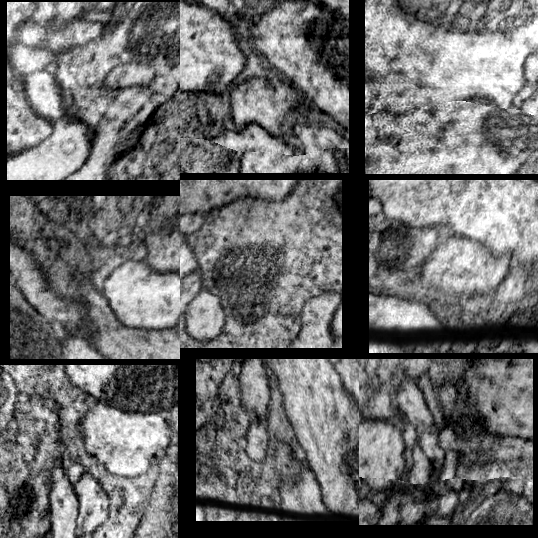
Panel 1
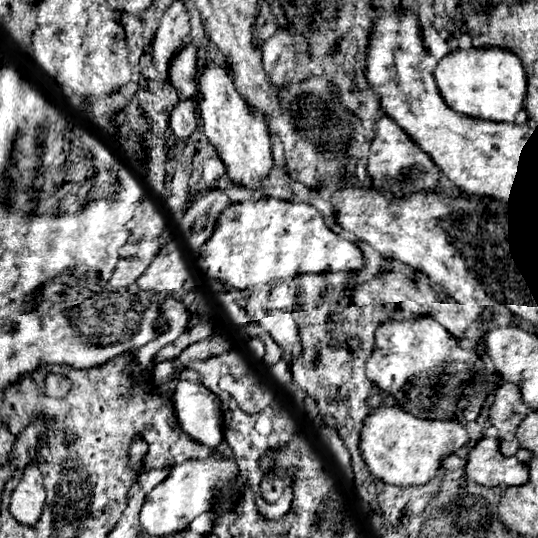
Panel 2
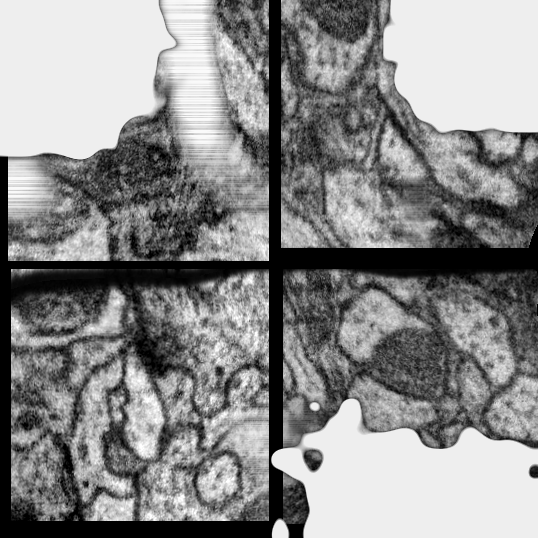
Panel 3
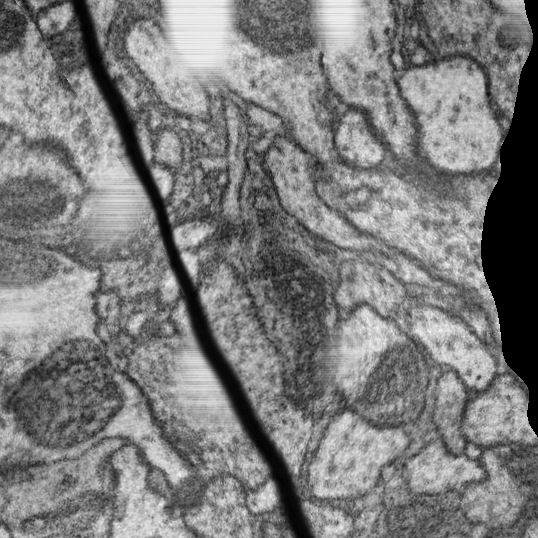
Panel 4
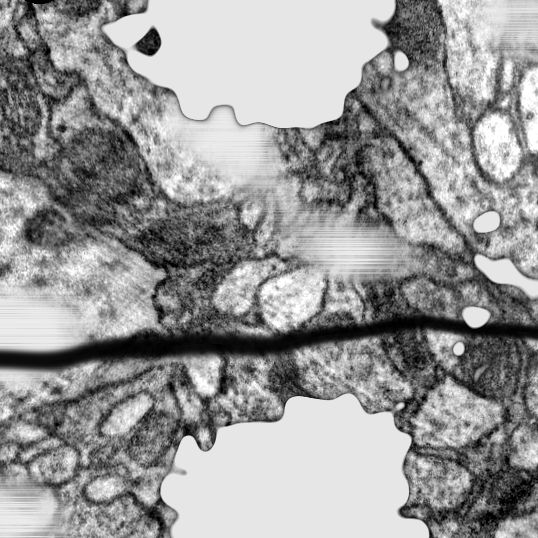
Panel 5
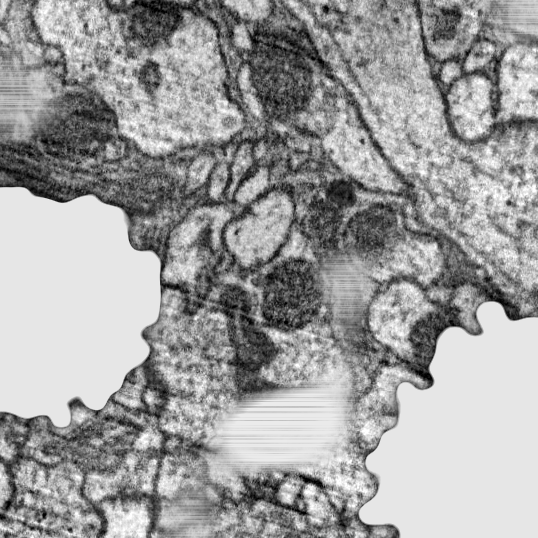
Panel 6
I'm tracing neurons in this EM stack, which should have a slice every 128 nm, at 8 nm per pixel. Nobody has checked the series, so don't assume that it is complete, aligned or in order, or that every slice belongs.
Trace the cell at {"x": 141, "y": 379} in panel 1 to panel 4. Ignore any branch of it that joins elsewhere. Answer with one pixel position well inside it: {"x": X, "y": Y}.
{"x": 382, "y": 369}

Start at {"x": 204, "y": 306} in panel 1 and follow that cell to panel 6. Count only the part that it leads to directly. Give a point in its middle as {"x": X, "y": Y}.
{"x": 3, "y": 446}

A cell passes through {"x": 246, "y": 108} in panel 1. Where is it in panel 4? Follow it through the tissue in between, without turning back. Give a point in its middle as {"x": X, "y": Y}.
{"x": 377, "y": 287}

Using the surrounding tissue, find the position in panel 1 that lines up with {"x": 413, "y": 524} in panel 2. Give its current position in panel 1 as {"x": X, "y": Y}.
{"x": 122, "y": 505}

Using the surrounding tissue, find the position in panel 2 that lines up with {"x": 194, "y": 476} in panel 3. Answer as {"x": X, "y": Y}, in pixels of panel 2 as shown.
{"x": 255, "y": 460}

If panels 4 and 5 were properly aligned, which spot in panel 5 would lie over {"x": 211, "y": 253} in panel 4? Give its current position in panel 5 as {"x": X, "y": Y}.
{"x": 327, "y": 283}

